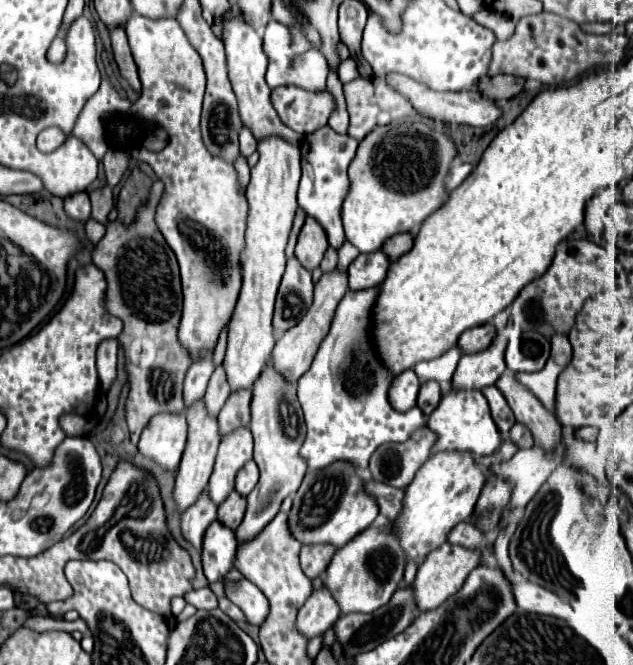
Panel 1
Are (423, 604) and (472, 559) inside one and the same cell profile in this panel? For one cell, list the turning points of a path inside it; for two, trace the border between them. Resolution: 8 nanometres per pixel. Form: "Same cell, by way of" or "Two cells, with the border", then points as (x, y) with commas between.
Same cell, by way of (430, 602), (443, 570)

